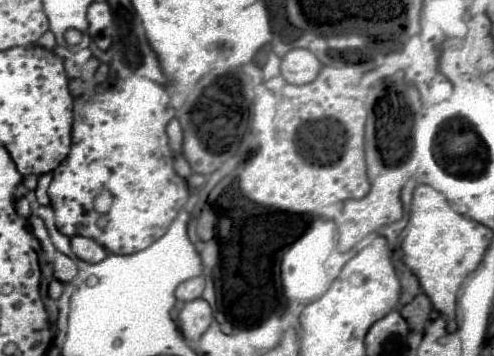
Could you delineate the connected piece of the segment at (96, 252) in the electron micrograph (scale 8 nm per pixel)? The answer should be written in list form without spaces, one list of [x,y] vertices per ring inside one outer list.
[[[72,236],[70,238],[72,244],[72,252],[84,260],[84,262],[102,262],[108,252],[104,246],[100,246],[98,242],[94,242],[92,238],[84,238],[84,236]]]

